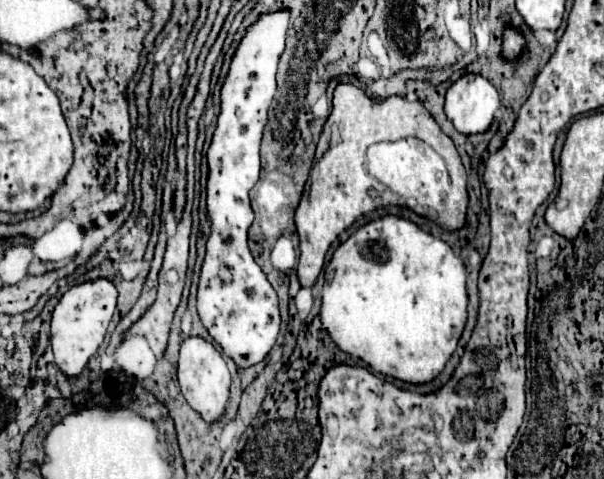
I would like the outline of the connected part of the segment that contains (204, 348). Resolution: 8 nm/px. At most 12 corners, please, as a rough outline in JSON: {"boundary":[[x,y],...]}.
{"boundary":[[203,337],[181,343],[177,379],[205,421],[223,415],[229,371]]}

